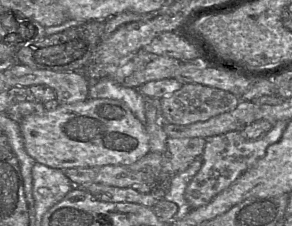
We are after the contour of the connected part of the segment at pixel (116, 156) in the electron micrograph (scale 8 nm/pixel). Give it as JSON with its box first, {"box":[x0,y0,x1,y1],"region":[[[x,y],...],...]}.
{"box":[19,99,150,170],"region":[[[91,99],[73,104],[54,104],[43,115],[29,115],[19,123],[26,152],[37,163],[59,170],[79,167],[132,164],[150,152],[145,125],[119,100]]]}

